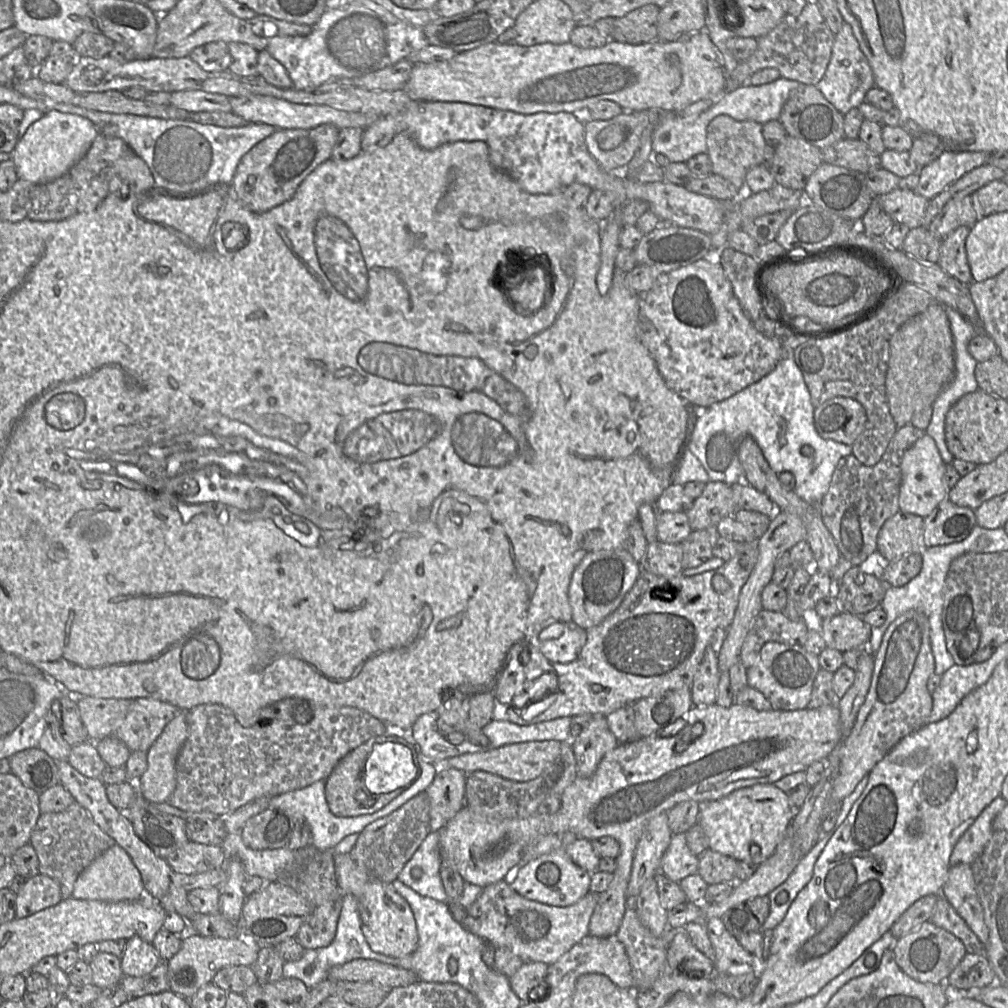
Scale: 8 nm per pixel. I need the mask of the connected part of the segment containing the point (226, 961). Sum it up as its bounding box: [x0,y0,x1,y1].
[166,933,259,1000]

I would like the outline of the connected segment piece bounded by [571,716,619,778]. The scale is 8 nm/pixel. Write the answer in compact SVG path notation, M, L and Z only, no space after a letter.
M593 716L588 726L571 741L577 774L585 778L591 777L605 754L619 744L609 729L606 716Z

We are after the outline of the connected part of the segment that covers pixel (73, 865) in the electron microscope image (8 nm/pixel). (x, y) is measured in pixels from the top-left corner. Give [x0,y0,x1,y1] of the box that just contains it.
[29,801,116,899]

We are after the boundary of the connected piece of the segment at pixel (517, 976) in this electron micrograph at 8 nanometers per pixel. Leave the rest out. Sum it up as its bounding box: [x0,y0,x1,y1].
[509,962,549,1002]

